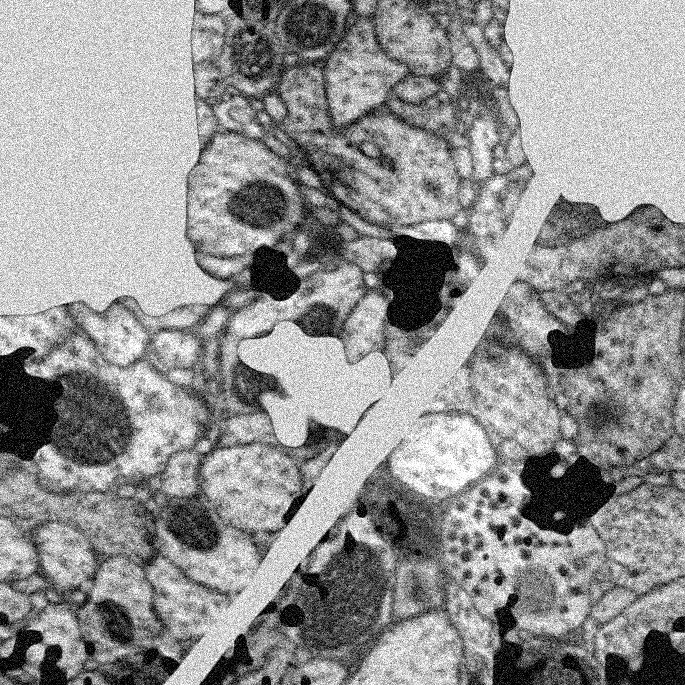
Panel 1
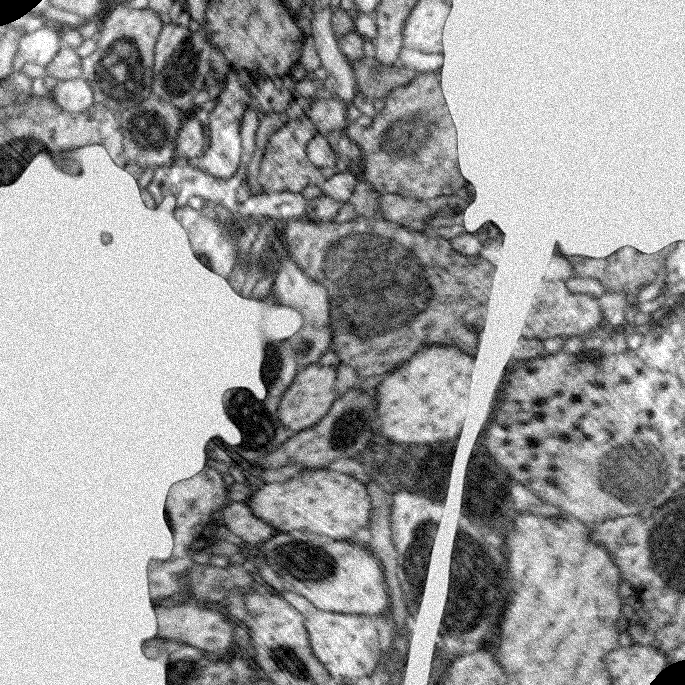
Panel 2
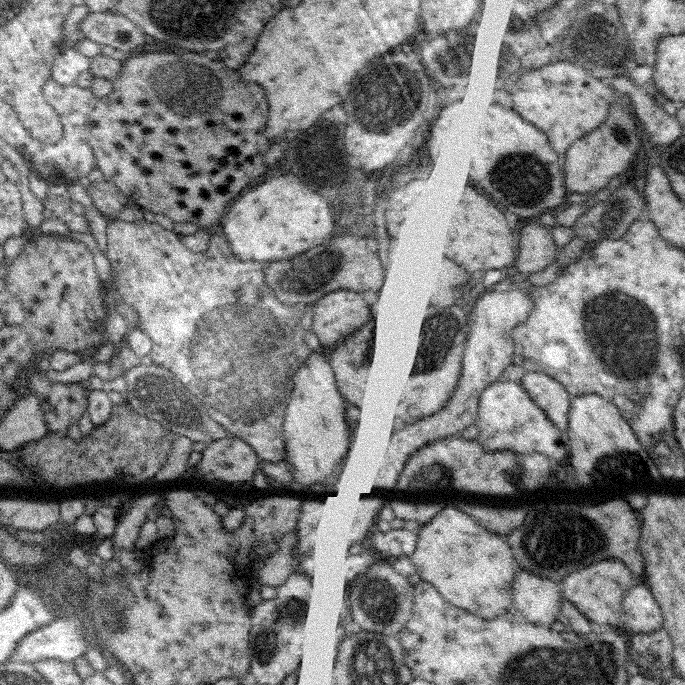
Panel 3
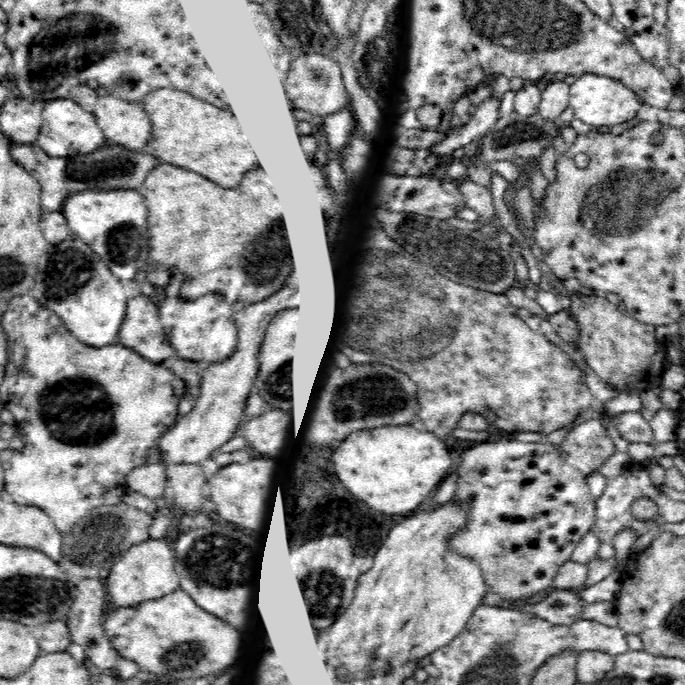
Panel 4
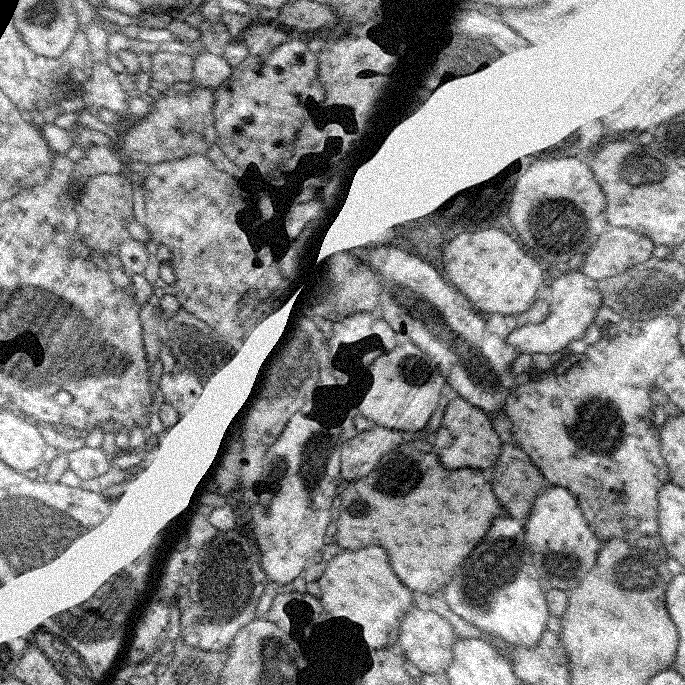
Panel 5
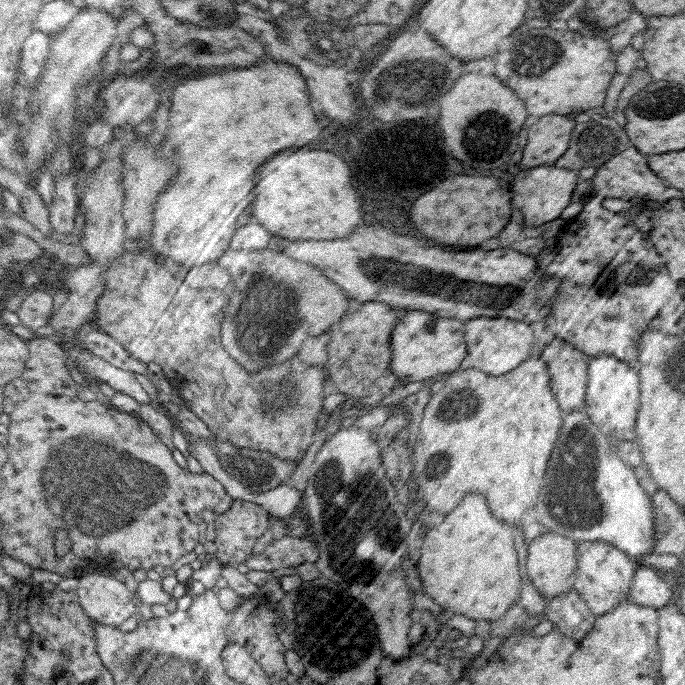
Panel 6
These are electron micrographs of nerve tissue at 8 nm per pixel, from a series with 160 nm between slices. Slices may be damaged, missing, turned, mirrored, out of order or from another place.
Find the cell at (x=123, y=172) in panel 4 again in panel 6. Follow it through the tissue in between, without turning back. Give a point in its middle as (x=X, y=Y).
(x=672, y=534)

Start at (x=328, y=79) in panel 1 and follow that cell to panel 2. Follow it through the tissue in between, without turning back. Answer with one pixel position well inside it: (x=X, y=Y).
(x=223, y=157)

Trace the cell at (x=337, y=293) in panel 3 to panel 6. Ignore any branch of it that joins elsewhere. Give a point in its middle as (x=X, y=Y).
(x=358, y=356)

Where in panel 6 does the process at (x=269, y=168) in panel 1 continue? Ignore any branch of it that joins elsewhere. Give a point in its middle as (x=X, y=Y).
(x=501, y=429)

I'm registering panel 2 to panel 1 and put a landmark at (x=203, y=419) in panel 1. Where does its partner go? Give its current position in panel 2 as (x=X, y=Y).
(x=231, y=477)

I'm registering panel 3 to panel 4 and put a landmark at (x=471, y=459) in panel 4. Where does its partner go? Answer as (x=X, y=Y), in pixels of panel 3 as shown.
(x=209, y=210)

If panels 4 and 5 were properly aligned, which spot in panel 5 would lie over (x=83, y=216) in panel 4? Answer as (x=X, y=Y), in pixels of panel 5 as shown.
(x=519, y=591)

